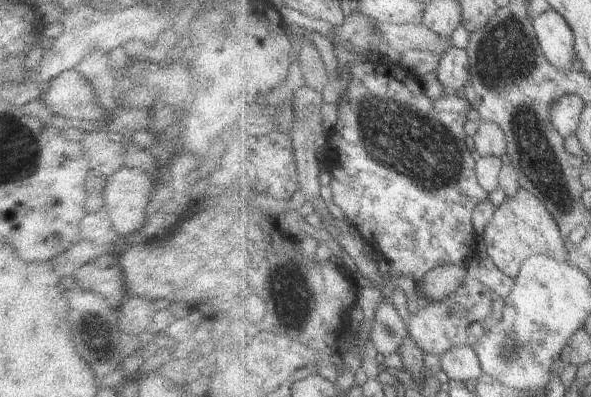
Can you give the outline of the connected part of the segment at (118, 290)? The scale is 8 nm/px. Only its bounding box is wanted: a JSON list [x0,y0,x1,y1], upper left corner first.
[72,254,124,309]

